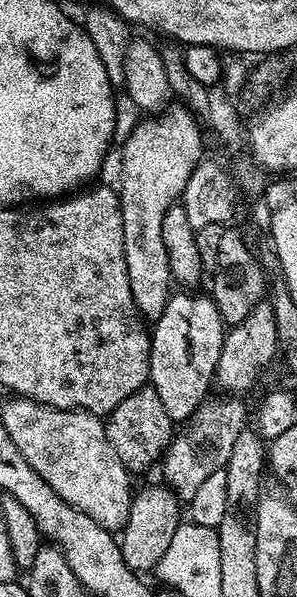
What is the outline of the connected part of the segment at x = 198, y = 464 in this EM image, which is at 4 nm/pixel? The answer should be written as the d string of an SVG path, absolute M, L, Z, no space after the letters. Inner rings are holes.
M222 398L226 400L207 399L190 417L186 428L171 439L169 448L164 453L160 469L166 475L165 483L179 501L189 502L196 495L196 490L213 473L225 469L228 458L232 458L232 446L236 446L236 438L247 431L246 408L238 398Z

